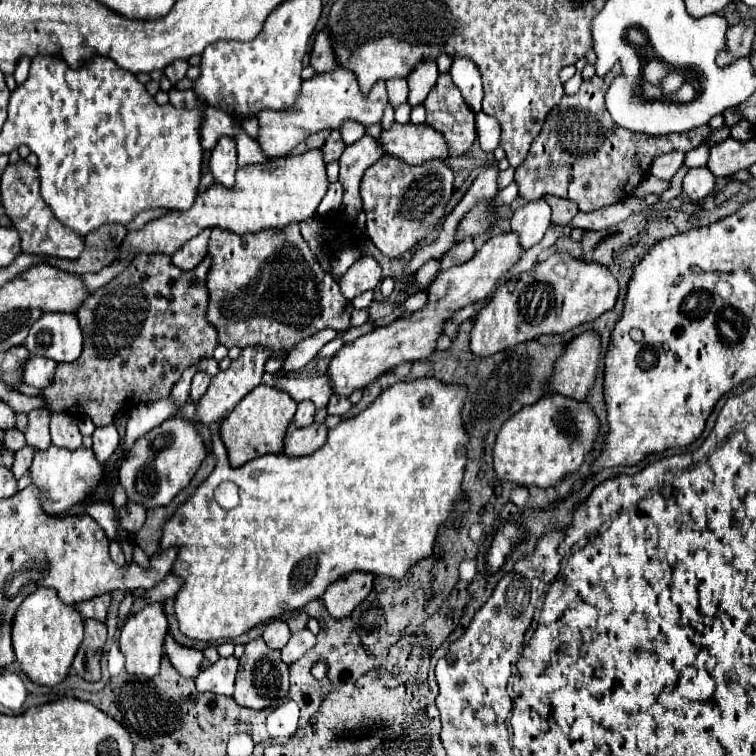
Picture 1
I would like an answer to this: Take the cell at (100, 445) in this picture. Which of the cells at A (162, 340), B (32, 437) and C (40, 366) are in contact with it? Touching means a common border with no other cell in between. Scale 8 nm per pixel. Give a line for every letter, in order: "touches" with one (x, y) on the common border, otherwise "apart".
A: touches (104, 425)
B: apart
C: apart

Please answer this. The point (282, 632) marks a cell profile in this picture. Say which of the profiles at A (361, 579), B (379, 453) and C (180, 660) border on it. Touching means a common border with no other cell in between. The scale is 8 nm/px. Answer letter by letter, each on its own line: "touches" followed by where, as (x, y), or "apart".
A: apart
B: touches (273, 619)
C: apart

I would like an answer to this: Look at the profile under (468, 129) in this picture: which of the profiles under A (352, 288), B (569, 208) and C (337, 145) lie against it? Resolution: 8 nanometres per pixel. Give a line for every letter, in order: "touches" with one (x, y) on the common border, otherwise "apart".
A: apart
B: apart
C: apart

